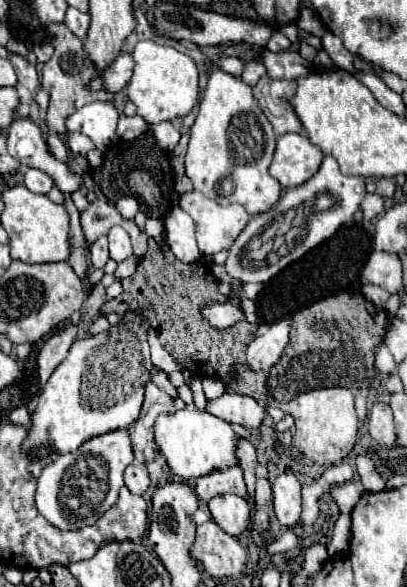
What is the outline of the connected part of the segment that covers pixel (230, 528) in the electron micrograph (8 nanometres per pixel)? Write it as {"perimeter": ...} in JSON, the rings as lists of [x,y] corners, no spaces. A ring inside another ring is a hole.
{"perimeter":[[[215,495],[209,501],[209,511],[213,521],[233,537],[241,537],[251,525],[251,509],[239,495]]]}

